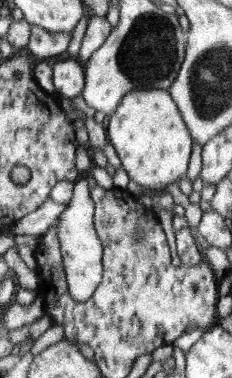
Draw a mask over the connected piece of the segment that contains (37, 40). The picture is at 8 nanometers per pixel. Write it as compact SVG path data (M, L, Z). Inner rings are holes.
M32 25L31 36L26 48L29 55L36 56L38 60L47 60L50 56L63 54L71 42L71 33L54 33L41 27Z

